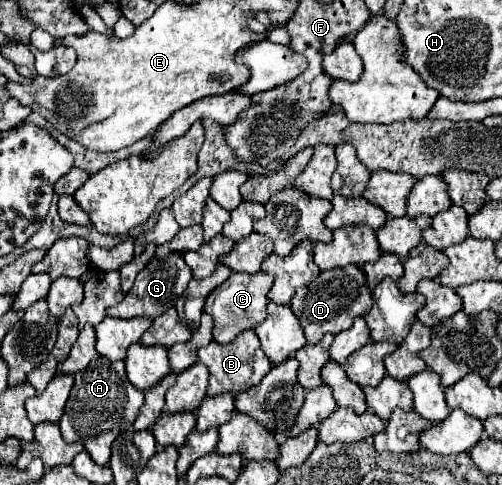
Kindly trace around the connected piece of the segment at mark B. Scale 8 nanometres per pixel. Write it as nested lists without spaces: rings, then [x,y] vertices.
[[[244,330],[236,340],[228,344],[218,344],[210,342],[208,346],[198,350],[198,360],[208,366],[210,370],[210,382],[208,382],[208,396],[216,396],[222,392],[244,392],[246,388],[252,386],[250,376],[252,376],[252,364],[256,350],[260,350],[260,340],[254,330]]]

